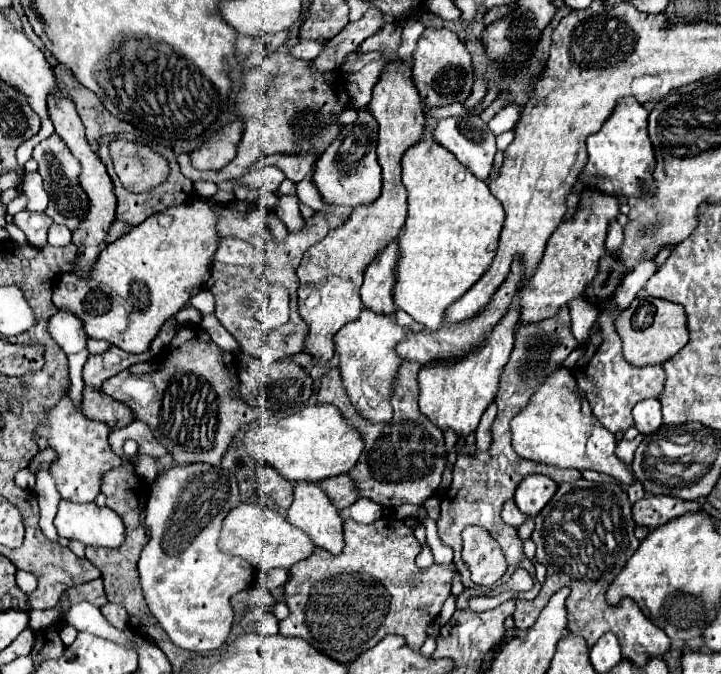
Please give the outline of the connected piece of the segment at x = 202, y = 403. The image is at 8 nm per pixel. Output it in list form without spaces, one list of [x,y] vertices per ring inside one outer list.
[[[179,328],[177,336],[171,340],[171,348],[165,350],[163,366],[157,372],[147,374],[147,380],[155,386],[153,400],[147,406],[137,404],[121,392],[121,382],[127,376],[129,372],[119,372],[105,380],[103,392],[117,402],[127,404],[133,410],[135,420],[145,422],[179,464],[207,462],[217,466],[239,428],[255,422],[261,414],[259,408],[229,396],[229,390],[237,386],[237,364],[233,356],[223,352],[201,328]]]

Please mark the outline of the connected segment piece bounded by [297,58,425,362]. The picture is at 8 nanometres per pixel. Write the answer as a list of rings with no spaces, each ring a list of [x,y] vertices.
[[[391,58],[367,106],[375,116],[375,120],[379,122],[377,156],[383,168],[381,196],[371,206],[355,208],[351,218],[343,226],[331,230],[321,242],[313,244],[311,250],[305,252],[303,262],[297,268],[297,276],[301,280],[301,286],[297,290],[299,314],[309,326],[303,352],[309,354],[315,362],[319,360],[329,362],[333,358],[335,354],[335,346],[331,342],[333,334],[347,322],[357,320],[363,308],[359,302],[359,286],[363,282],[365,268],[387,244],[391,244],[399,236],[405,224],[407,192],[403,190],[401,184],[401,158],[407,152],[407,148],[411,148],[423,138],[425,132],[423,104],[419,94],[415,94],[415,86],[411,84],[409,76],[411,76],[411,66],[399,66],[399,62]]]

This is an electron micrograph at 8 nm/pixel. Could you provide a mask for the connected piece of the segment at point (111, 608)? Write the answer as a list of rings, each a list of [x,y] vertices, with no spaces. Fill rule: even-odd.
[[[107,602],[107,604],[101,608],[101,614],[103,614],[103,616],[107,618],[107,622],[109,622],[111,626],[115,626],[117,630],[125,630],[125,628],[127,628],[127,610],[123,610],[123,606]]]

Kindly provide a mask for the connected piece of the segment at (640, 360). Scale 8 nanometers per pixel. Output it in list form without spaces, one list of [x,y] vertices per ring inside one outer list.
[[[647,294],[637,296],[631,306],[617,316],[615,328],[619,330],[619,336],[623,340],[623,356],[633,366],[665,362],[667,358],[671,358],[671,354],[677,354],[687,342],[687,318],[683,314],[683,308],[679,304]]]

